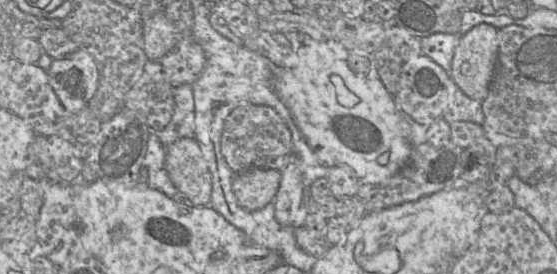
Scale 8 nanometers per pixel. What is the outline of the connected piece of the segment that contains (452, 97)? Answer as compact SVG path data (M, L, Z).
M450 77L447 81L447 105L442 118L448 123L470 121L483 125L482 103L467 96Z

